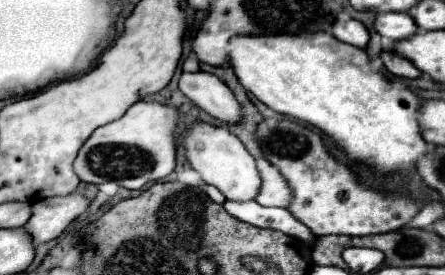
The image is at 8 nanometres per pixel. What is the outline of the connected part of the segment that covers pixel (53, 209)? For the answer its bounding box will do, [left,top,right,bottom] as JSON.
[23,193,89,243]

